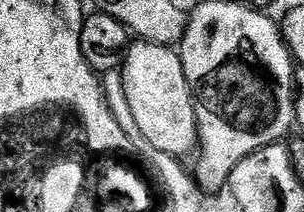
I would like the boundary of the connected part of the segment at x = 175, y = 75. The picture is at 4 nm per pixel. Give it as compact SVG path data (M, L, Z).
M134 40L122 59L120 69L132 117L136 119L136 128L144 132L144 140L148 140L152 148L160 148L160 152L168 152L179 160L185 159L185 154L193 155L198 144L198 121L194 115L194 98L190 95L190 85L184 76L181 53L168 46Z

